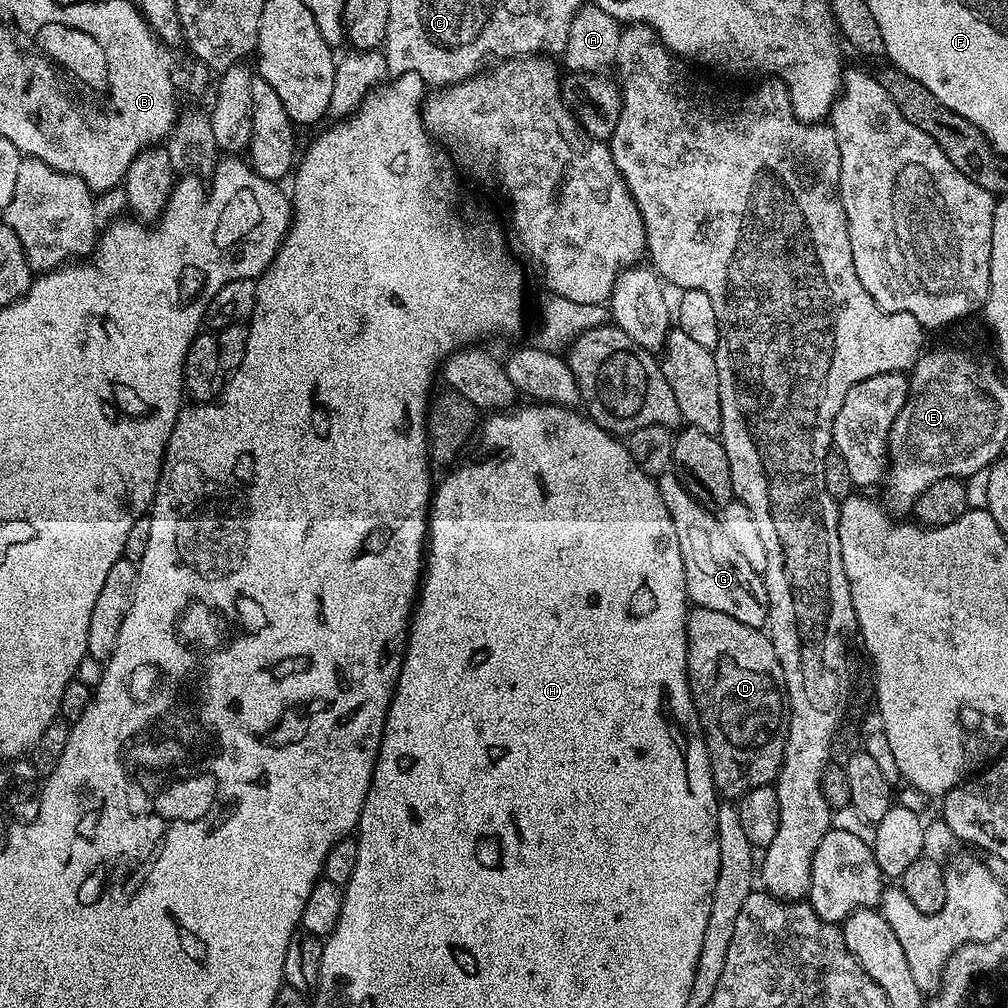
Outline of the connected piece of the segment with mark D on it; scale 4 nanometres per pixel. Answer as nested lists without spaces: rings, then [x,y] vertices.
[[[693,607],[688,613],[688,685],[700,717],[712,767],[712,781],[721,797],[739,798],[751,788],[772,784],[784,764],[788,734],[788,706],[784,671],[767,631],[746,626],[730,614]]]

